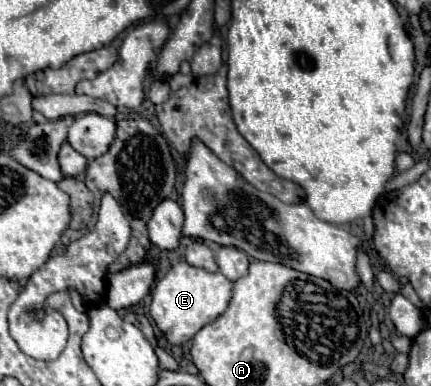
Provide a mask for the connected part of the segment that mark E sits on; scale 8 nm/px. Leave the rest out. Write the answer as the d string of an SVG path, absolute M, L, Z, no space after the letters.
M175 263L169 273L155 283L151 291L153 301L149 313L169 345L183 345L191 341L199 329L215 321L227 309L231 299L231 287L233 283L221 273L209 273L189 263Z

